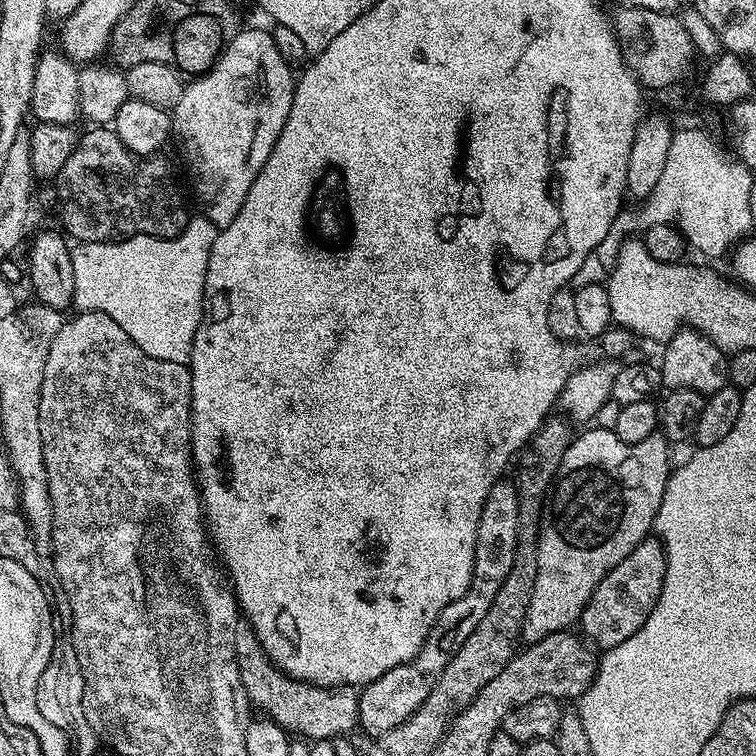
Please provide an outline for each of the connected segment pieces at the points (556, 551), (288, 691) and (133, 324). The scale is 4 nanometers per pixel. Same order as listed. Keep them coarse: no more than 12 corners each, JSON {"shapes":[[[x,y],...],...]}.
{"shapes":[[[592,426],[544,507],[525,645],[579,621],[649,539],[663,435]],[[254,630],[234,634],[249,705],[285,732],[328,742],[357,731],[350,684],[287,676]],[[218,229],[72,248],[75,307],[188,364]]]}

